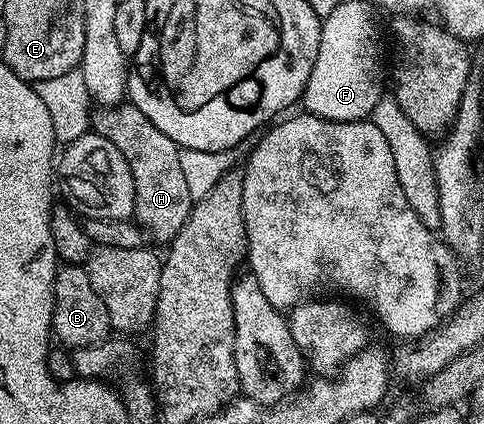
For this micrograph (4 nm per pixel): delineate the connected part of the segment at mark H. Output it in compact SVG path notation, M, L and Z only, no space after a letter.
M131 102L98 107L92 113L91 128L103 138L107 138L107 142L111 142L111 146L115 146L115 150L119 150L119 154L123 154L123 158L127 158L131 178L135 182L133 216L136 223L141 225L150 241L158 240L161 246L168 245L169 241L175 238L175 234L179 234L179 230L183 230L183 222L187 222L195 203L191 198L191 190L187 190L183 166L179 166L181 149L177 147L174 140L167 138L167 134L163 134L163 130L159 130L155 126L155 122L151 122L151 118L147 118L147 114L143 114L143 110L139 110Z

